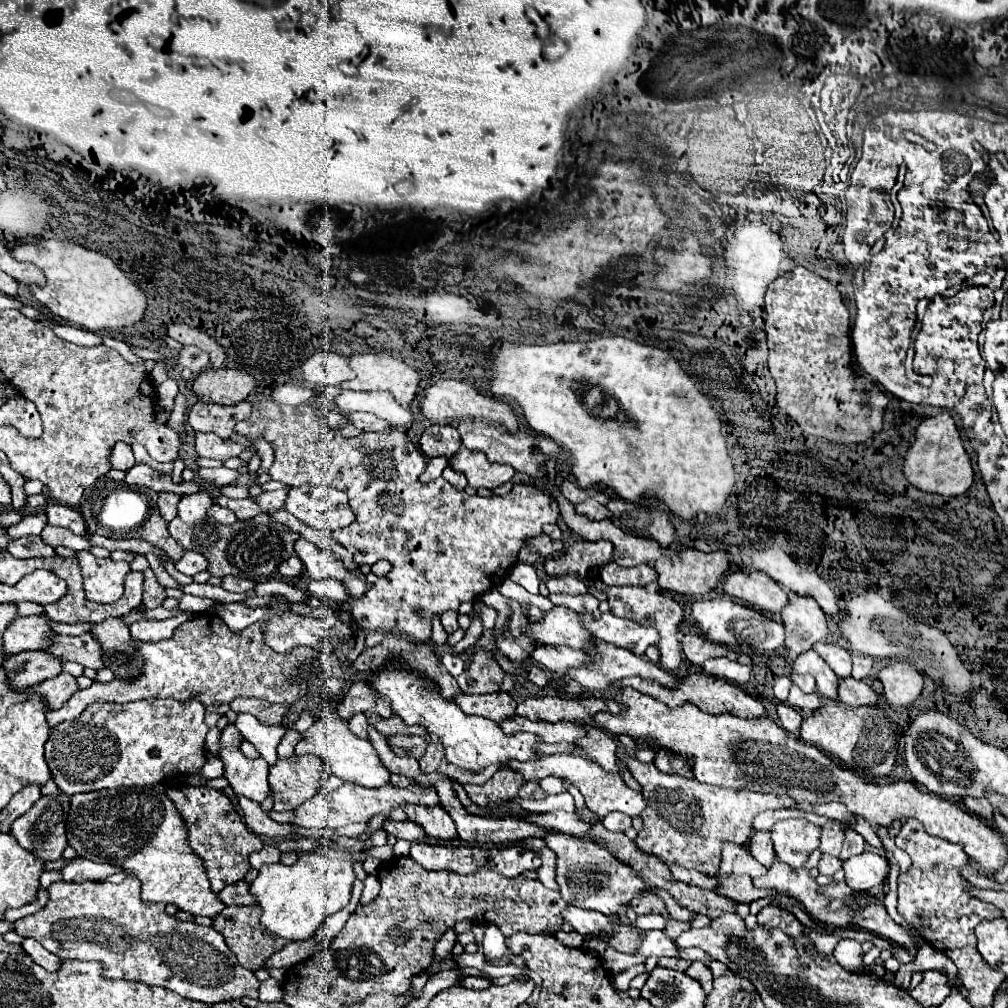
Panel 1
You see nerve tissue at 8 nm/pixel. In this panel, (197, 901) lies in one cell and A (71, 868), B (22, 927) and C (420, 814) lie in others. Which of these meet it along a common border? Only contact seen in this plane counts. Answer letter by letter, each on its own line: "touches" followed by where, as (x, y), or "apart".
A: touches (101, 862)
B: touches (140, 891)
C: apart

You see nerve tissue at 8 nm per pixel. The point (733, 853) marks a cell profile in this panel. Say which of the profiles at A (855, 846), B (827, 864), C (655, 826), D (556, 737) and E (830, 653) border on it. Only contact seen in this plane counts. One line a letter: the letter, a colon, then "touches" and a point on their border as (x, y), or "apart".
A: apart
B: apart
C: touches (722, 849)
D: apart
E: apart

